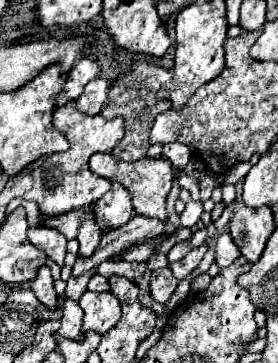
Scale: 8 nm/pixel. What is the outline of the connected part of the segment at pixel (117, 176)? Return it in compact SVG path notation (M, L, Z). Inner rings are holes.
M94 154L90 158L90 168L94 174L128 188L136 214L152 216L152 218L160 218L160 220L164 220L168 216L166 198L174 184L174 168L166 158L142 158L138 162L124 164L124 162L116 162L112 154Z

